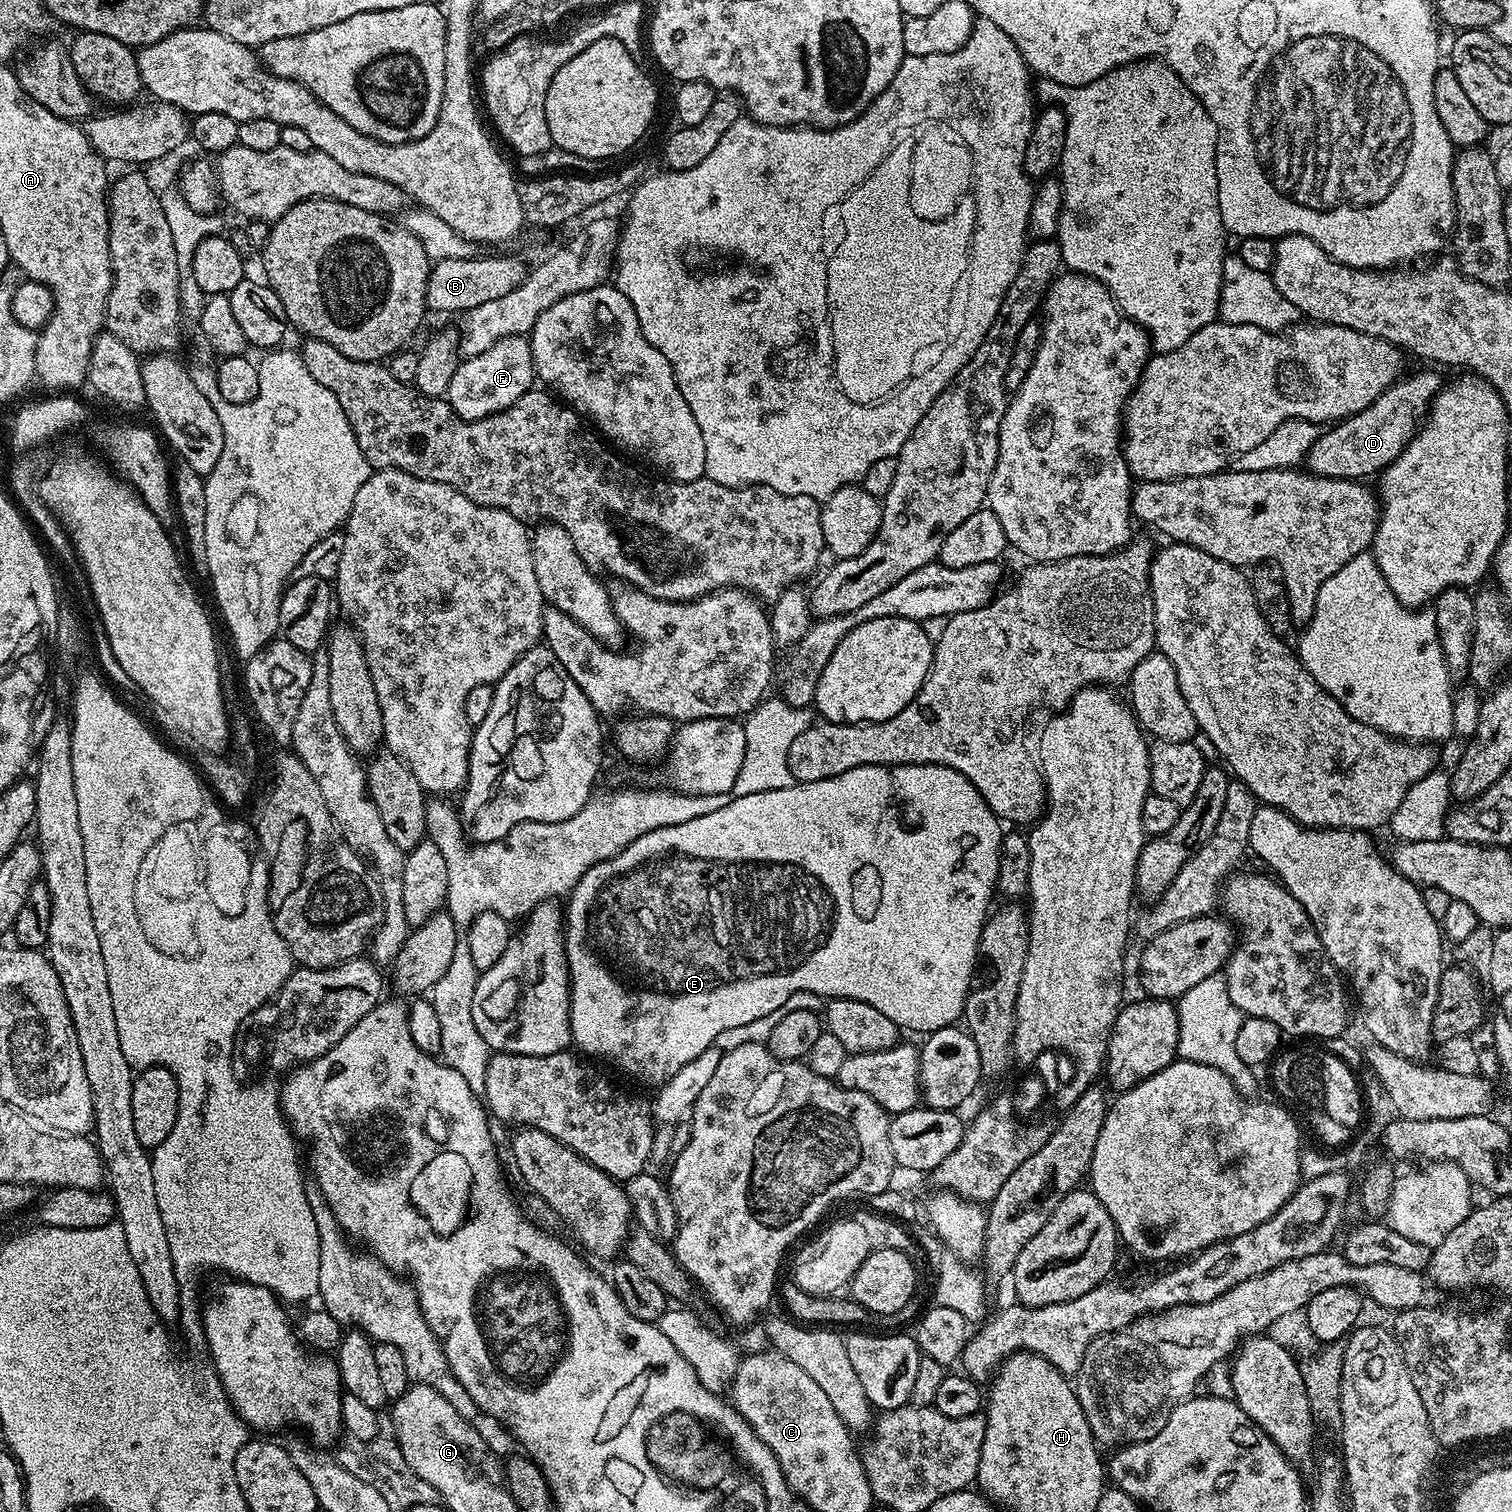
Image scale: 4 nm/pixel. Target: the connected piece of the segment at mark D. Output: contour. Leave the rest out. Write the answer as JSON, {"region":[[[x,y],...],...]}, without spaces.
{"region":[[[1416,372],[1413,376],[1407,376],[1392,384],[1366,410],[1347,416],[1345,420],[1321,431],[1308,451],[1307,471],[1313,476],[1363,481],[1364,476],[1375,477],[1389,468],[1400,457],[1409,440],[1416,436],[1417,428],[1429,415],[1432,400],[1442,387],[1436,372]]]}

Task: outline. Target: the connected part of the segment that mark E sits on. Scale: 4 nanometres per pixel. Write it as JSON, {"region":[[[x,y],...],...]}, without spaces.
{"region":[[[871,764],[870,766],[858,766],[854,770],[846,770],[846,774],[838,774],[834,778],[822,778],[818,782],[806,782],[801,784],[794,782],[789,788],[782,790],[770,790],[762,794],[746,794],[745,796],[733,796],[732,801],[722,810],[714,810],[714,814],[702,814],[698,818],[690,818],[690,822],[678,822],[674,826],[666,826],[658,830],[650,830],[650,834],[642,834],[630,846],[626,846],[612,860],[603,860],[586,874],[582,874],[579,882],[573,886],[566,897],[566,927],[563,929],[565,951],[568,954],[568,971],[572,982],[572,1039],[575,1047],[580,1047],[581,1053],[593,1052],[596,1056],[605,1056],[613,1060],[620,1068],[625,1068],[636,1080],[644,1084],[660,1086],[680,1067],[697,1058],[707,1048],[715,1045],[715,1039],[722,1030],[730,1030],[734,1026],[746,1026],[746,1022],[754,1022],[771,1012],[780,1012],[784,1008],[786,998],[811,994],[816,998],[850,998],[858,1002],[866,1002],[886,1014],[890,1022],[894,1022],[897,1028],[912,1032],[927,1034],[936,1032],[939,1028],[953,1027],[964,1015],[964,999],[968,996],[968,989],[974,983],[974,973],[978,968],[978,953],[980,951],[980,935],[984,929],[984,922],[990,915],[992,904],[992,892],[997,891],[996,879],[998,878],[998,862],[1000,861],[1000,842],[1002,839],[1002,824],[996,815],[986,806],[982,794],[958,770],[941,764]]]}

